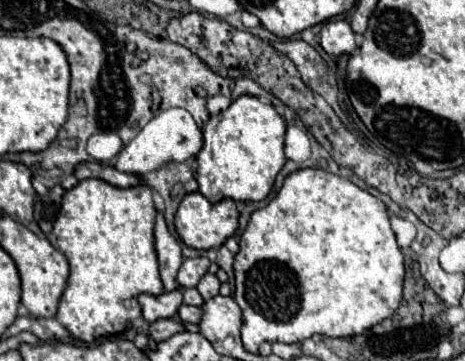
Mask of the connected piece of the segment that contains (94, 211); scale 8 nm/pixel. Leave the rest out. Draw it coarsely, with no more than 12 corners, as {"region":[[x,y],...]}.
{"region":[[83,179],[47,237],[55,319],[91,345],[165,291],[145,183]]}

